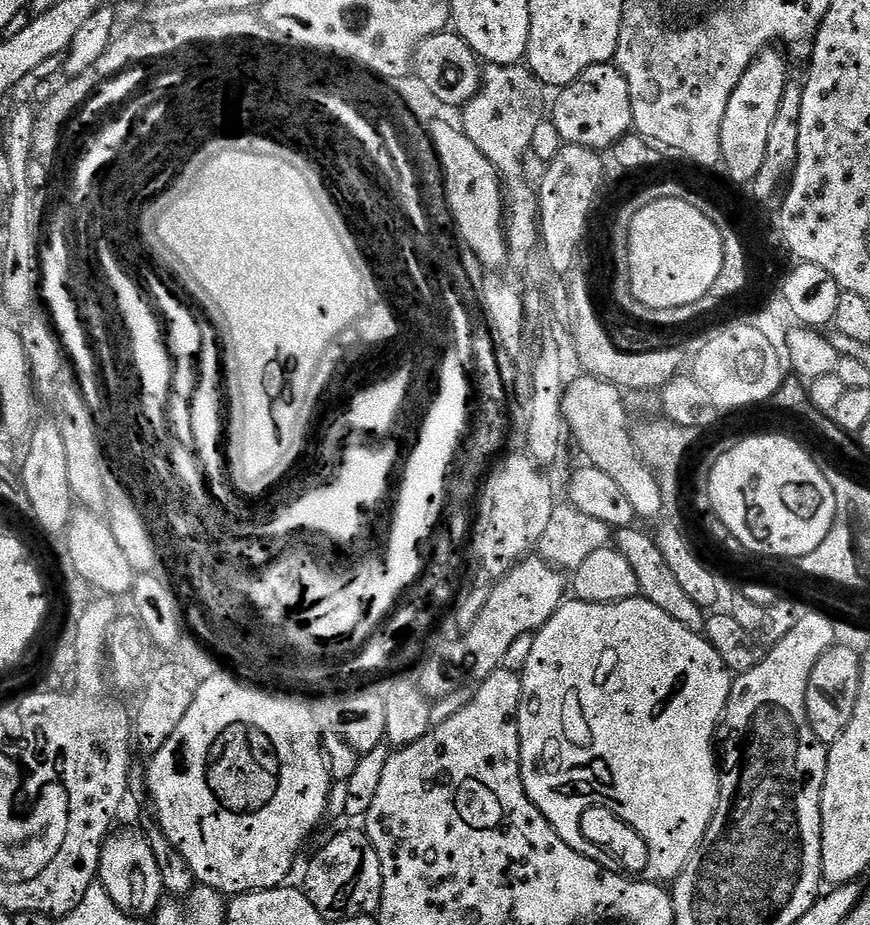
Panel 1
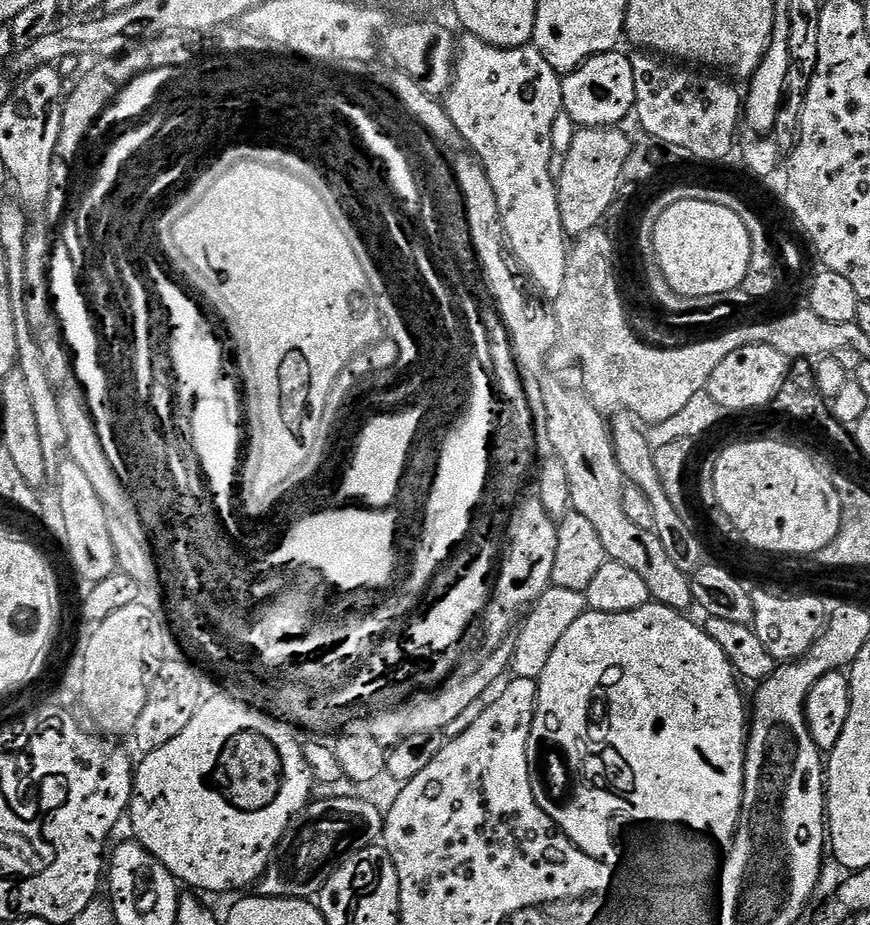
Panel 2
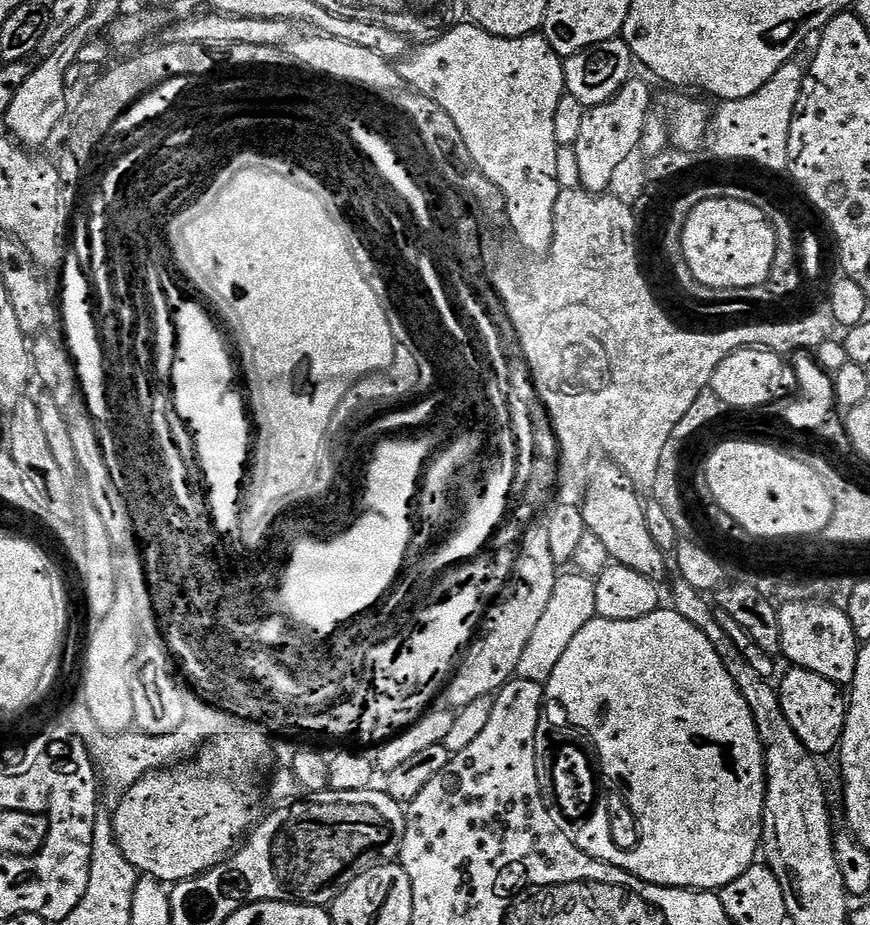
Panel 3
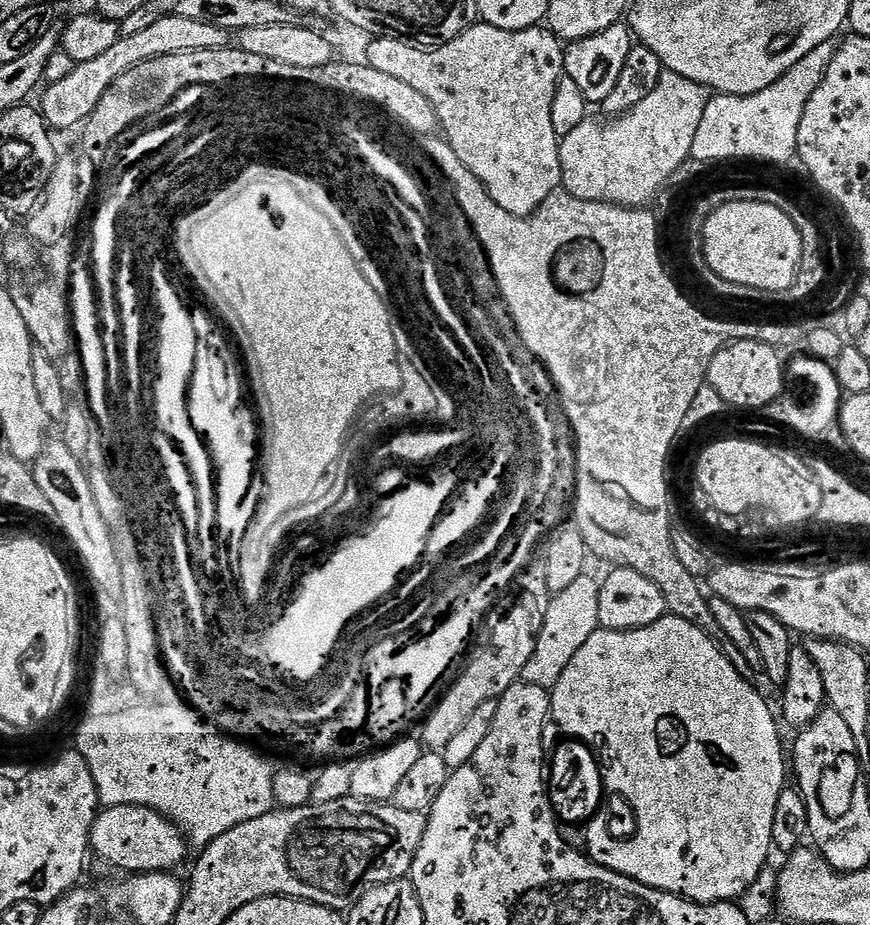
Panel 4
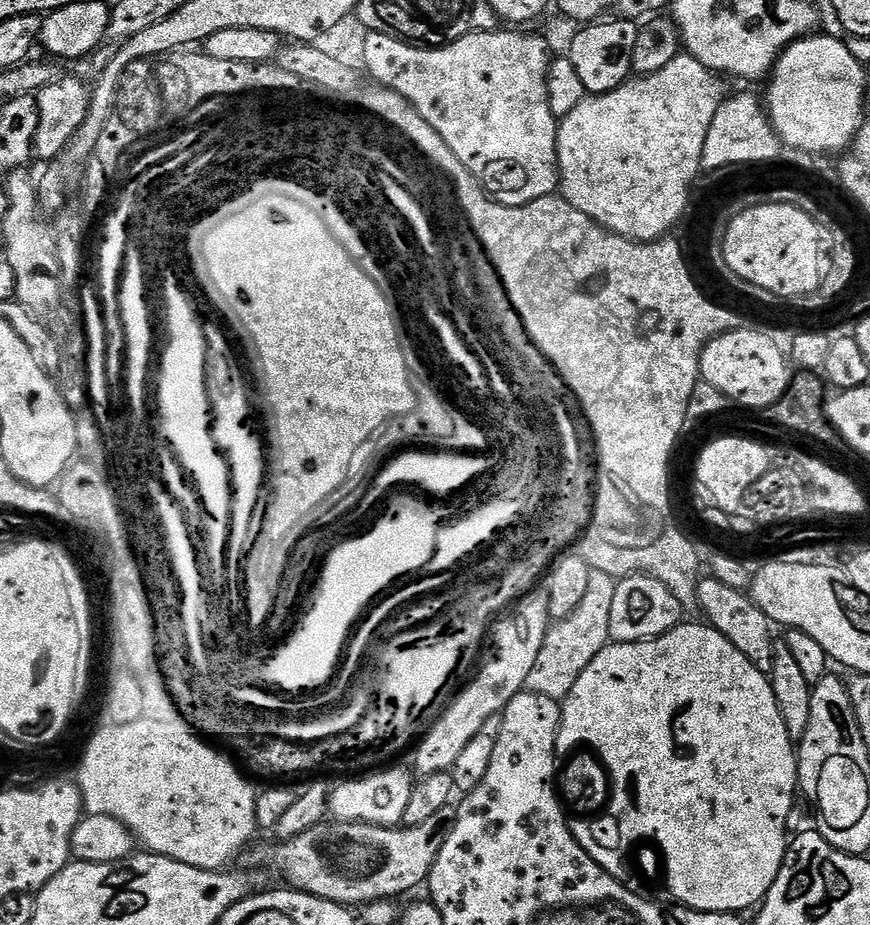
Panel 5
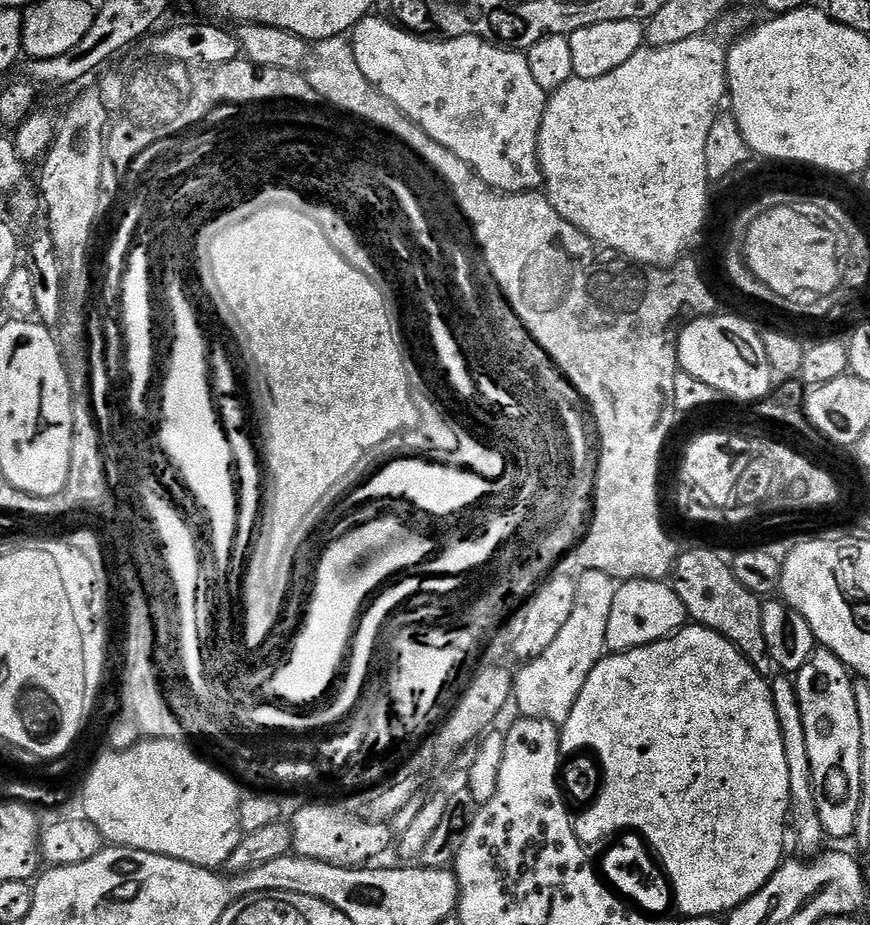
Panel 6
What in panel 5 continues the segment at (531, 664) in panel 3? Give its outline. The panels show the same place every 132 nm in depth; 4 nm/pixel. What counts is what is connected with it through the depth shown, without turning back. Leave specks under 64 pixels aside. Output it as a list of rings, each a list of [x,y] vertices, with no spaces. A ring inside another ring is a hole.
[[[591,571],[586,594],[573,612],[564,620],[557,620],[549,627],[546,642],[534,661],[534,670],[530,670],[527,691],[534,694],[546,694],[546,698],[563,701],[586,668],[603,648],[610,643],[610,605],[614,602],[614,590],[617,577],[610,574]]]

